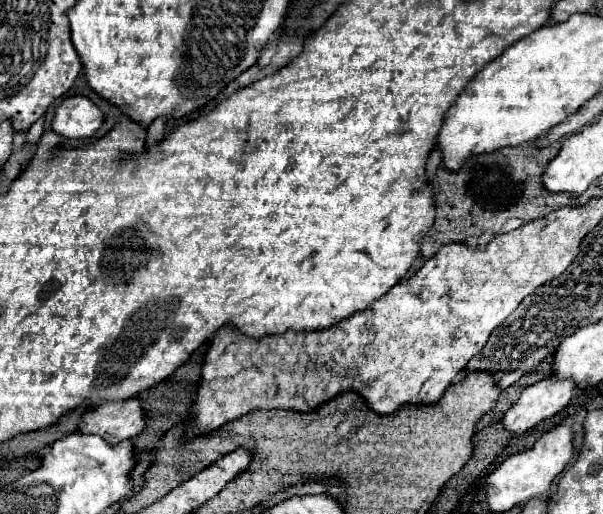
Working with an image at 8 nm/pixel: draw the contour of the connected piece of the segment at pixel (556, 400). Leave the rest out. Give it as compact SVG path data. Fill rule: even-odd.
M543 379L521 393L521 397L507 409L501 423L511 435L519 435L559 413L575 393L577 389L573 389L573 381Z

